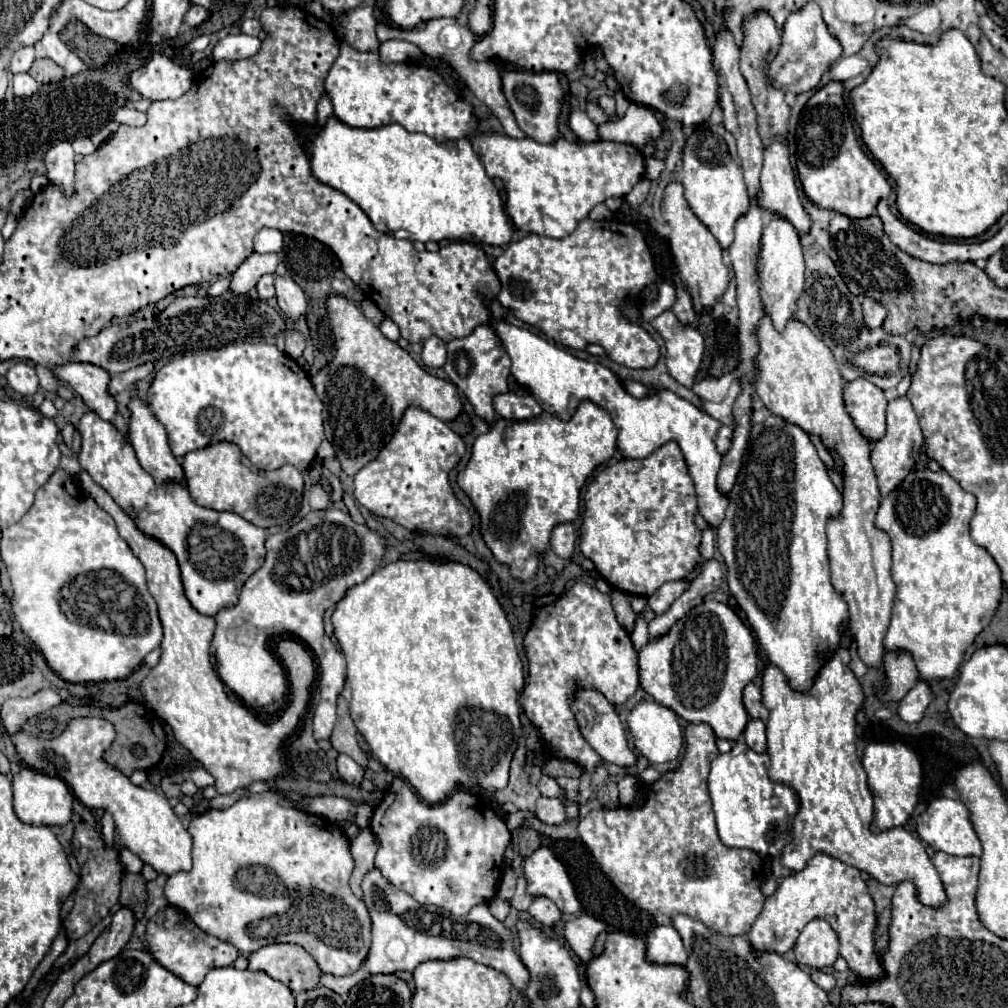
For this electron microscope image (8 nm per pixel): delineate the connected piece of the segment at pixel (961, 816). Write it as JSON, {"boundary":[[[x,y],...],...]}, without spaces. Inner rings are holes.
{"boundary":[[[936,798],[934,802],[930,802],[930,806],[916,820],[916,832],[934,850],[940,850],[952,856],[980,856],[982,854],[980,840],[972,828],[968,808],[960,800]]]}

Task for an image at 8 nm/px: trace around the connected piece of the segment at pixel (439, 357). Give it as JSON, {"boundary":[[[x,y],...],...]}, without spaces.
{"boundary":[[[430,336],[422,348],[422,360],[430,368],[442,368],[446,362],[446,344],[438,336]]]}

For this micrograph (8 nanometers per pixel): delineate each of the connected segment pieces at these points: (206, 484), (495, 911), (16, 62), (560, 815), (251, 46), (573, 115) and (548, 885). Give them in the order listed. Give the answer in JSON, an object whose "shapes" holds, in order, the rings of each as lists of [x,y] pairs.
{"shapes":[[[[232,442],[210,444],[202,450],[190,452],[182,462],[190,496],[202,508],[212,510],[228,510],[240,514],[248,522],[260,528],[282,526],[292,520],[292,516],[300,510],[304,480],[300,470],[286,464],[272,472],[258,470]]],[[[494,898],[492,902],[490,902],[490,912],[492,912],[492,916],[494,918],[498,918],[500,922],[504,922],[504,918],[508,916],[508,912],[510,912],[510,904],[506,902],[506,900],[500,900],[500,898]]],[[[28,46],[28,48],[20,48],[20,50],[16,50],[14,56],[12,56],[10,70],[12,70],[14,74],[16,74],[16,72],[28,72],[34,60],[36,60],[36,52],[34,52],[32,46]]],[[[540,798],[536,804],[536,818],[548,826],[562,824],[566,820],[566,812],[562,806],[562,800],[558,798]]],[[[228,34],[226,38],[222,38],[214,50],[212,50],[212,60],[220,62],[220,60],[242,60],[242,58],[250,58],[260,50],[260,38],[256,36],[248,36],[248,34]]],[[[572,110],[570,112],[570,128],[578,134],[580,140],[584,142],[594,142],[598,140],[598,126],[586,116],[582,110]]],[[[542,844],[524,860],[524,876],[526,894],[530,894],[532,898],[546,896],[564,914],[580,912],[580,902],[576,898],[566,866],[556,858],[556,854],[548,846]]]]}

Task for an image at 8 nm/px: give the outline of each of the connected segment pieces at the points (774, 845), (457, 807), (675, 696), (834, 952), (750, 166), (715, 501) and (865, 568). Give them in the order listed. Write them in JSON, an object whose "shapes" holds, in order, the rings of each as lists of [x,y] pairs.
{"shapes":[[[[738,740],[728,754],[712,760],[708,790],[714,804],[716,826],[724,846],[748,848],[760,856],[778,856],[792,842],[792,818],[798,810],[798,796],[792,788],[768,778],[770,756],[758,754],[744,740]]],[[[394,778],[388,794],[374,810],[370,828],[378,838],[376,866],[396,888],[408,892],[414,900],[430,902],[452,912],[454,916],[464,916],[472,906],[488,904],[496,896],[504,870],[504,852],[510,844],[510,830],[502,818],[498,818],[490,808],[484,808],[482,802],[470,792],[458,790],[442,804],[424,804],[406,780]]],[[[706,600],[696,606],[688,616],[678,620],[668,634],[650,640],[638,652],[638,668],[640,668],[640,686],[662,706],[674,710],[686,722],[706,722],[712,726],[718,738],[738,740],[750,720],[744,704],[742,704],[742,690],[748,682],[758,676],[760,664],[760,650],[750,632],[750,628],[738,618],[738,614],[722,602]]],[[[820,918],[804,926],[794,946],[798,964],[816,970],[832,966],[838,956],[838,950],[840,950],[838,934],[832,930],[832,926],[826,920]]],[[[728,30],[718,32],[716,42],[712,46],[712,54],[714,54],[714,68],[718,74],[718,96],[720,96],[720,106],[724,112],[724,116],[722,116],[724,128],[728,128],[732,132],[732,136],[736,138],[738,154],[740,154],[742,170],[744,170],[744,180],[746,180],[750,198],[754,198],[760,192],[760,168],[762,168],[762,158],[764,158],[764,144],[762,144],[758,130],[756,130],[756,112],[750,102],[750,92],[746,86],[746,80],[738,68],[740,48],[734,44],[732,34]]],[[[504,320],[492,322],[490,326],[494,334],[502,340],[504,350],[512,360],[514,378],[522,386],[530,388],[530,394],[540,402],[540,406],[548,414],[554,414],[560,420],[570,420],[582,400],[598,404],[600,408],[612,414],[612,420],[618,428],[616,448],[624,458],[646,458],[668,440],[676,440],[684,454],[688,474],[696,486],[698,512],[710,526],[720,526],[720,520],[724,518],[724,512],[728,508],[728,496],[722,494],[716,484],[716,476],[722,462],[722,456],[718,454],[714,444],[718,428],[722,426],[716,418],[712,418],[710,414],[706,414],[704,410],[696,408],[692,402],[676,396],[670,390],[660,390],[654,396],[636,400],[624,390],[616,374],[606,366],[576,358],[570,352],[558,348],[556,344],[550,344],[548,340],[532,334],[530,330],[512,326]]],[[[762,314],[756,326],[758,354],[754,392],[762,404],[786,422],[800,426],[822,438],[824,446],[832,452],[838,450],[844,462],[844,510],[838,518],[828,520],[828,554],[832,566],[832,584],[850,610],[848,632],[856,638],[860,660],[884,672],[884,636],[890,624],[894,582],[890,576],[890,538],[884,530],[874,526],[876,510],[880,506],[880,492],[876,474],[870,462],[870,442],[856,432],[842,400],[846,380],[840,376],[836,358],[830,348],[800,320],[790,318],[786,328],[778,332],[768,314]]]]}

